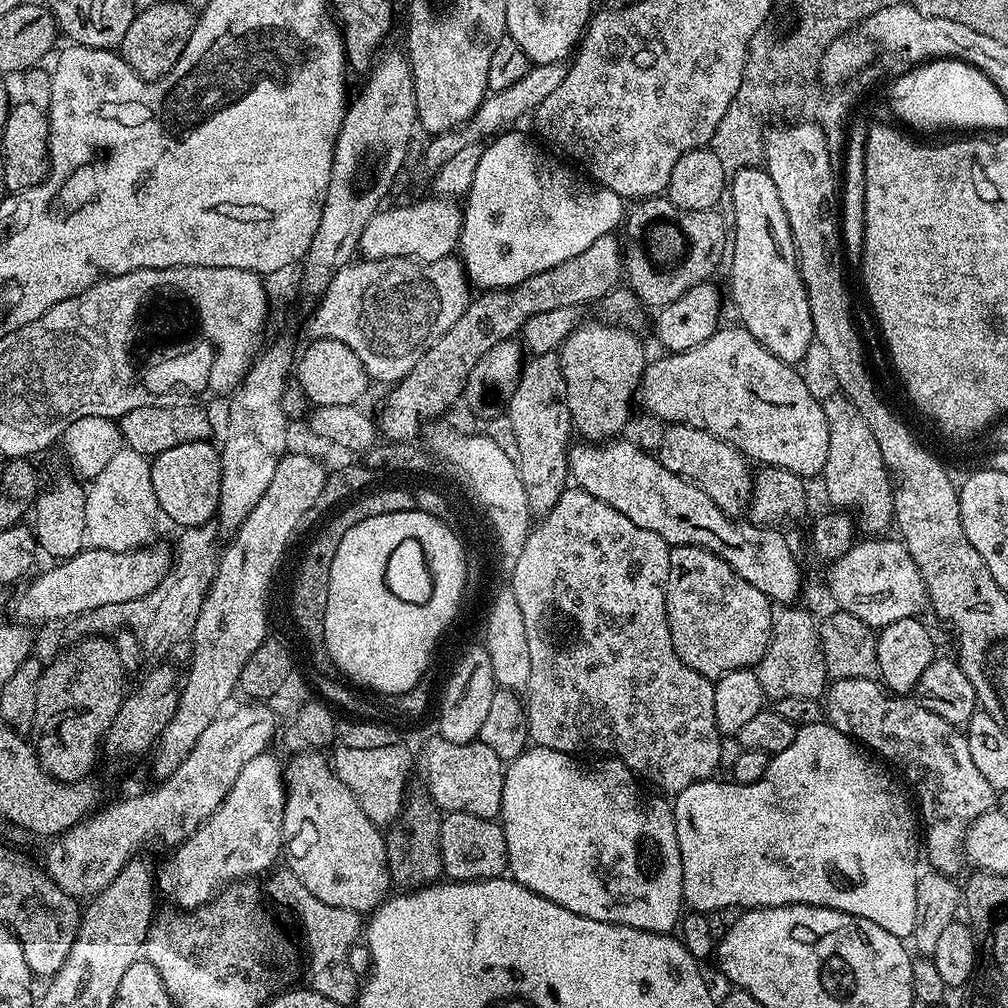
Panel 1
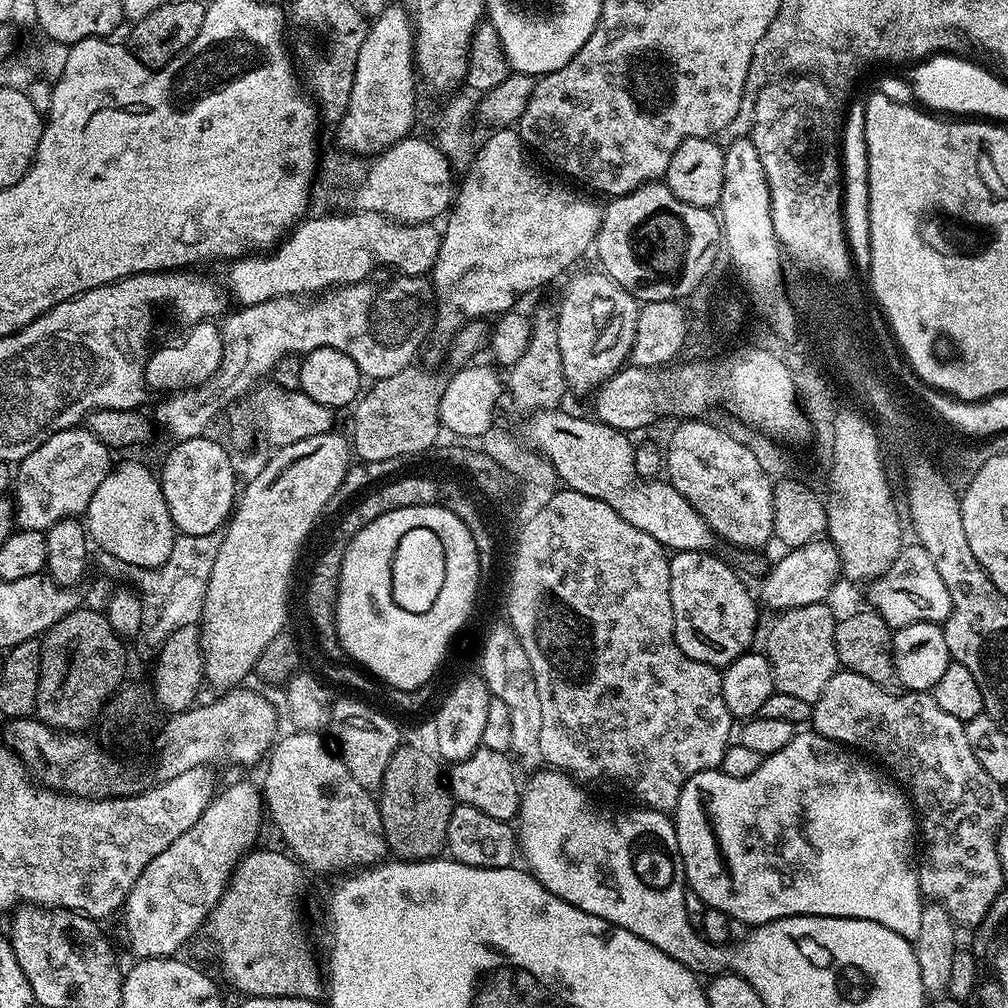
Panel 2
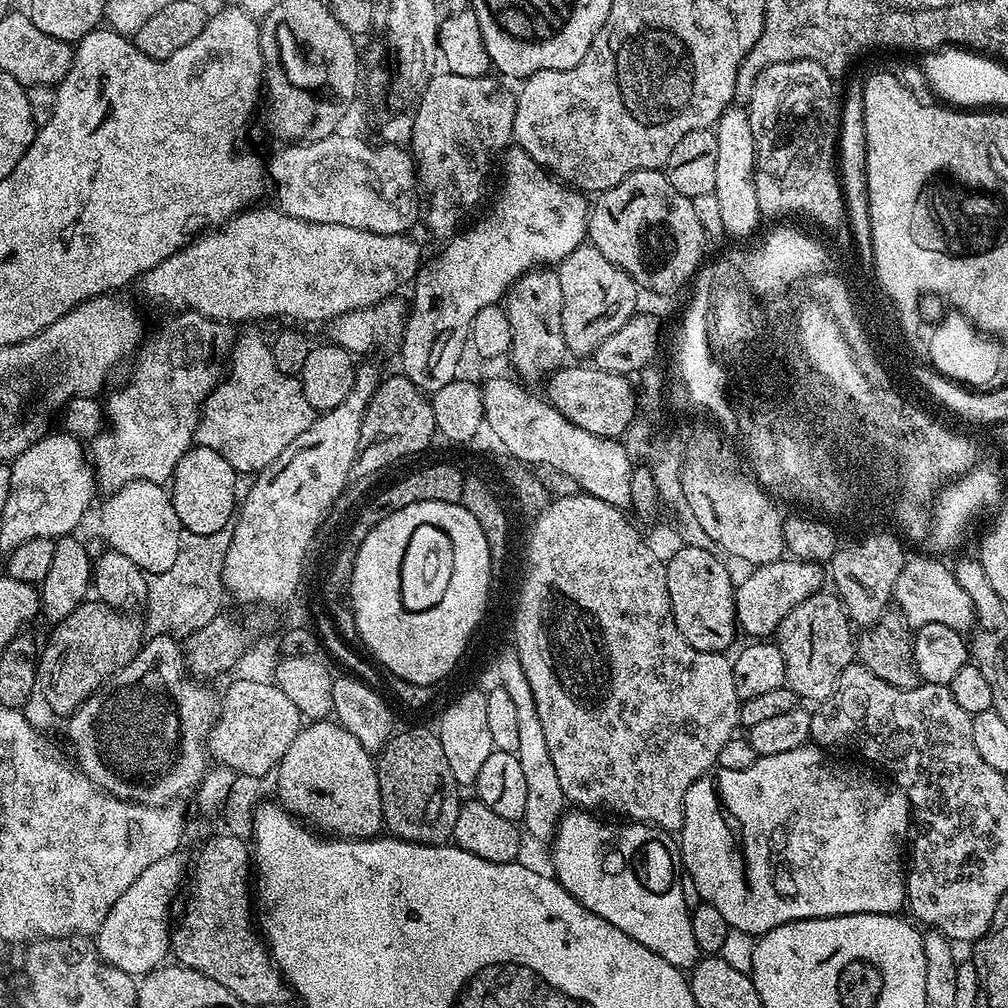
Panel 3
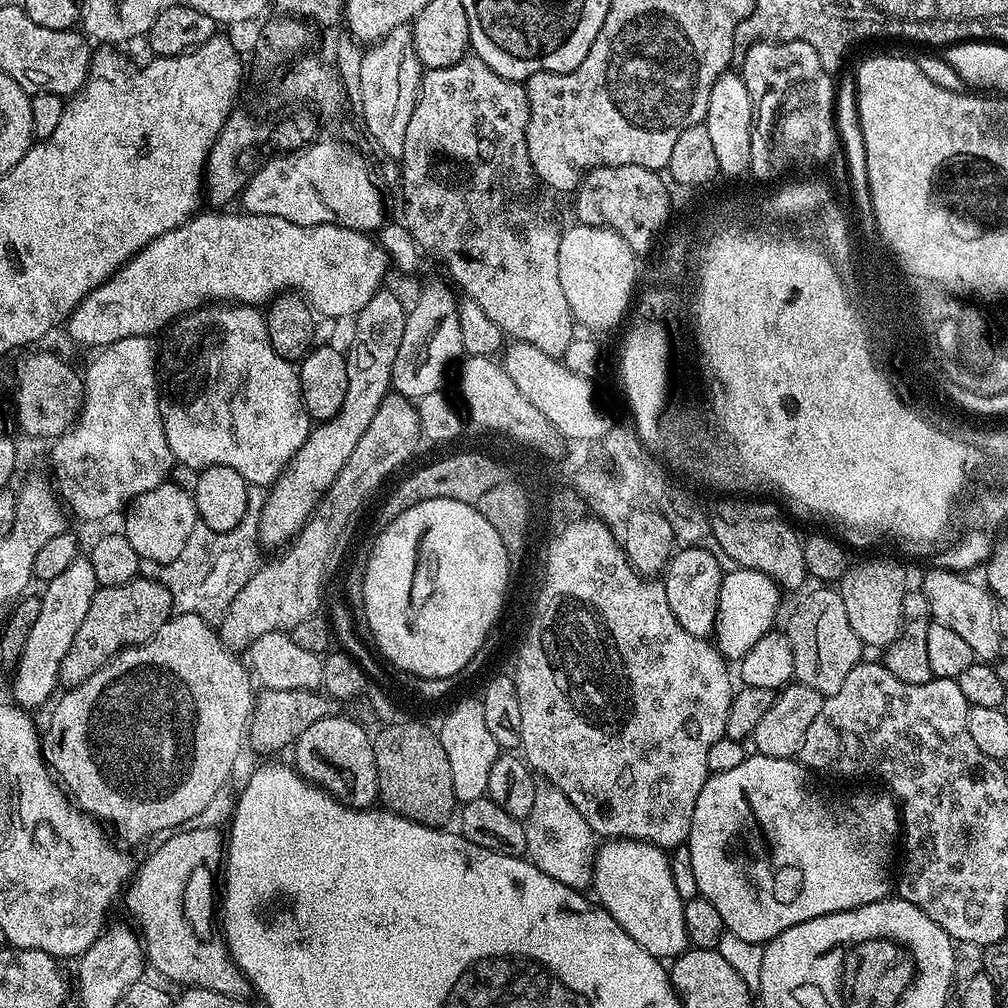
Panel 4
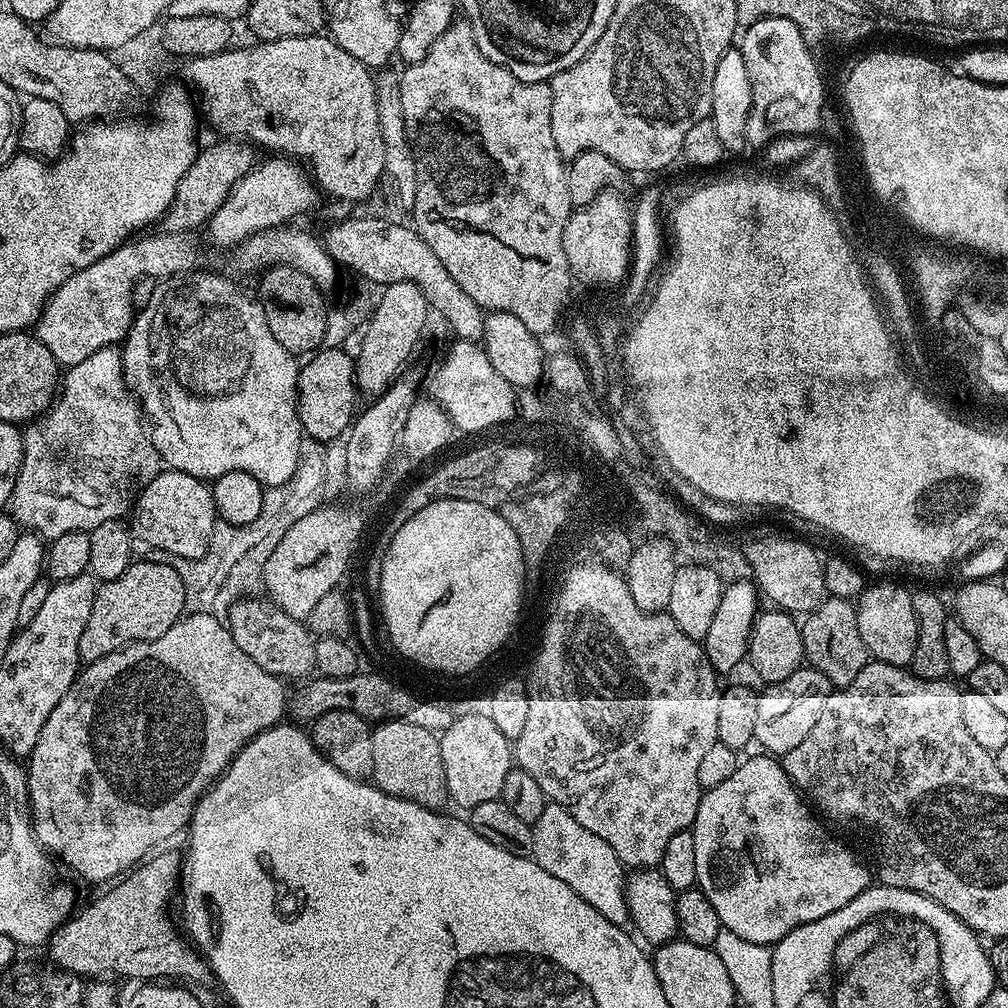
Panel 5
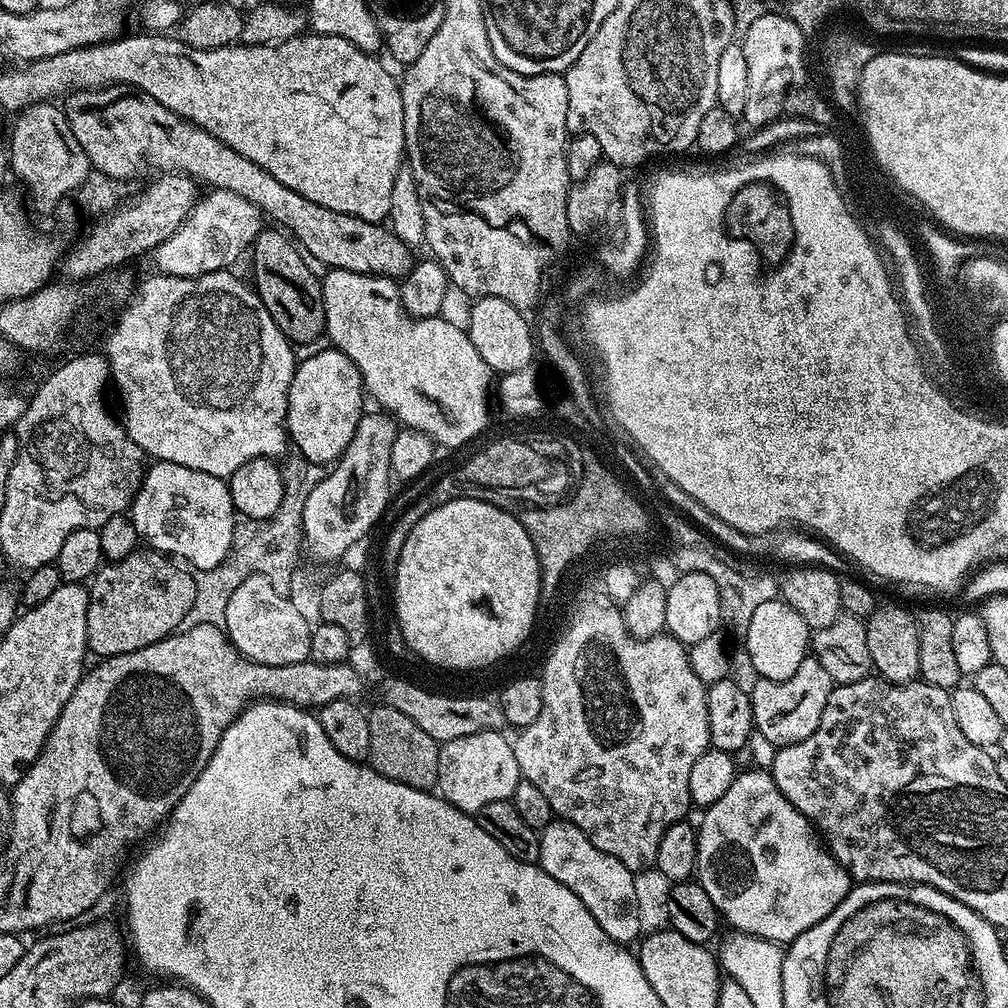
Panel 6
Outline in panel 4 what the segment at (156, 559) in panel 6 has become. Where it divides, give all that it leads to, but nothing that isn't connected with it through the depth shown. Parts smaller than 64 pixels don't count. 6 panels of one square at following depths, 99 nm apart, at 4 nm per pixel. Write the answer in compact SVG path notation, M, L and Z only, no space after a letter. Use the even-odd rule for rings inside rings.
M137 578L124 585L97 587L90 610L86 610L86 618L82 626L78 626L78 634L74 634L74 642L70 642L66 658L62 658L60 684L65 689L77 688L86 682L86 678L90 678L90 674L102 670L102 666L106 666L106 662L110 662L110 658L114 658L122 649L144 644L158 634L173 612L170 590L156 578Z

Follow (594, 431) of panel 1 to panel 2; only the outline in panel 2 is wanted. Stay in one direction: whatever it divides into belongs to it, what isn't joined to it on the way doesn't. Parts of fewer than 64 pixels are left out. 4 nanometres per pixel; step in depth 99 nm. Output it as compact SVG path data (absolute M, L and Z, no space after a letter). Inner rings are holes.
M603 270L573 271L556 312L558 350L562 350L564 379L576 388L599 389L625 367L632 351L640 304ZM576 272L576 273L575 273ZM573 275L573 276L572 276ZM572 276L572 277L571 277Z

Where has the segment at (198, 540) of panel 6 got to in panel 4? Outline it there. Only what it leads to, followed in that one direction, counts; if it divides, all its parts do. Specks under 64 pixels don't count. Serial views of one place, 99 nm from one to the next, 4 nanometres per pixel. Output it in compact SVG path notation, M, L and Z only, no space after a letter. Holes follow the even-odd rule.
M165 482L154 490L142 494L132 501L127 509L128 517L124 520L122 533L129 540L141 561L153 560L153 565L159 566L170 563L177 558L186 543L186 538L198 523L196 501L193 493L179 488L173 482Z

